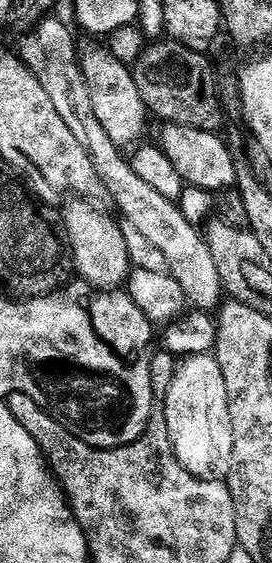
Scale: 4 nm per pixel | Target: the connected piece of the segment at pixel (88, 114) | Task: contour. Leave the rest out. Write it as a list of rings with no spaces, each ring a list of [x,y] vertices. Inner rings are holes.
[[[45,18],[35,24],[33,31],[36,32],[21,41],[18,46],[20,60],[27,65],[30,73],[34,73],[34,77],[38,77],[42,89],[46,89],[50,102],[54,104],[54,110],[62,116],[63,123],[70,133],[74,133],[82,149],[86,149],[96,170],[97,180],[104,183],[108,193],[114,197],[123,222],[144,234],[146,241],[151,241],[163,253],[168,274],[178,281],[178,285],[182,285],[185,300],[195,310],[215,312],[221,306],[220,295],[225,294],[225,289],[220,283],[214,256],[210,253],[210,245],[204,239],[201,228],[186,219],[179,202],[162,197],[162,193],[157,193],[150,184],[142,181],[142,177],[134,173],[122,148],[110,141],[110,136],[106,134],[106,129],[102,129],[94,113],[90,89],[86,89],[86,77],[82,77],[78,39],[72,36],[71,29],[62,20],[52,18]]]

